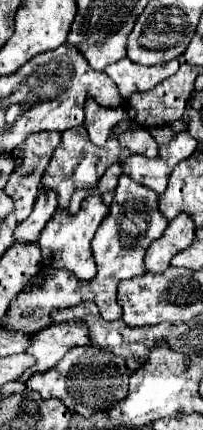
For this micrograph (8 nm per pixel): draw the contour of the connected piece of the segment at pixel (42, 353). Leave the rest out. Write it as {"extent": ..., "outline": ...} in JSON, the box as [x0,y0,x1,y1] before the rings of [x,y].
{"extent":[19,319,91,383],"outline":[[[75,319],[75,321],[51,325],[51,329],[43,329],[33,337],[31,345],[27,347],[27,351],[37,359],[37,365],[35,369],[27,369],[27,373],[23,373],[19,381],[25,383],[25,379],[35,371],[49,371],[63,359],[63,355],[69,349],[79,345],[91,345],[91,337],[85,321]]]}

